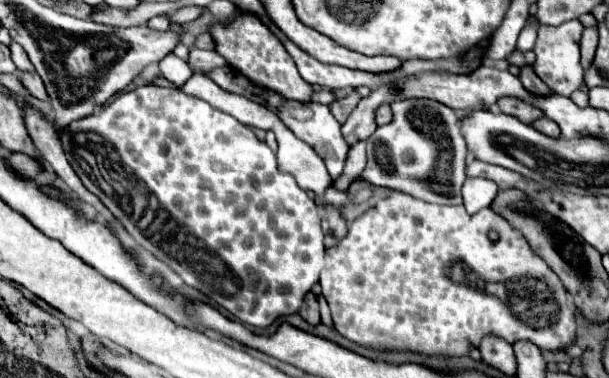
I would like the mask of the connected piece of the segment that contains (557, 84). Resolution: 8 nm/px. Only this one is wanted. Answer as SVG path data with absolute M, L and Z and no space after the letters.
M578 20L562 22L560 26L540 26L538 28L538 40L534 46L536 62L532 64L534 72L548 84L548 88L554 94L570 96L574 90L580 88L580 78L584 76L584 68L580 66L580 30L584 26Z

